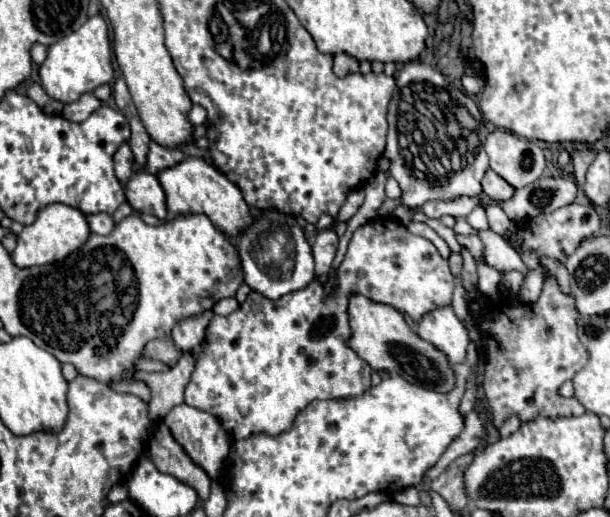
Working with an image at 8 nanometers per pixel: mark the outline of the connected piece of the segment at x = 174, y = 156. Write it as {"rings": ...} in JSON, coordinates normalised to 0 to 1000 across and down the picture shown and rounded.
{"rings":[[[248,271],[244,294],[241,294],[241,329],[248,337],[257,337],[267,325],[293,317],[300,306],[303,306],[303,298],[293,286],[274,286],[274,282],[264,282]]]}

